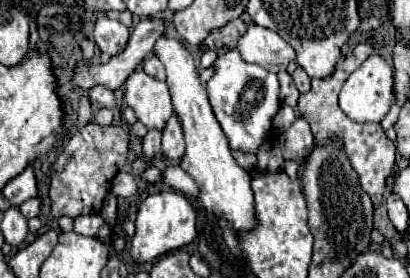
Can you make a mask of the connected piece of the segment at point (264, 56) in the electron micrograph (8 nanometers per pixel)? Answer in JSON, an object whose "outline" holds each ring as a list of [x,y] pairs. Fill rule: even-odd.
{"outline":[[[251,23],[243,39],[239,39],[237,49],[247,63],[261,65],[271,73],[287,69],[287,63],[295,59],[295,51],[289,43],[285,43],[275,31],[255,23]]]}

